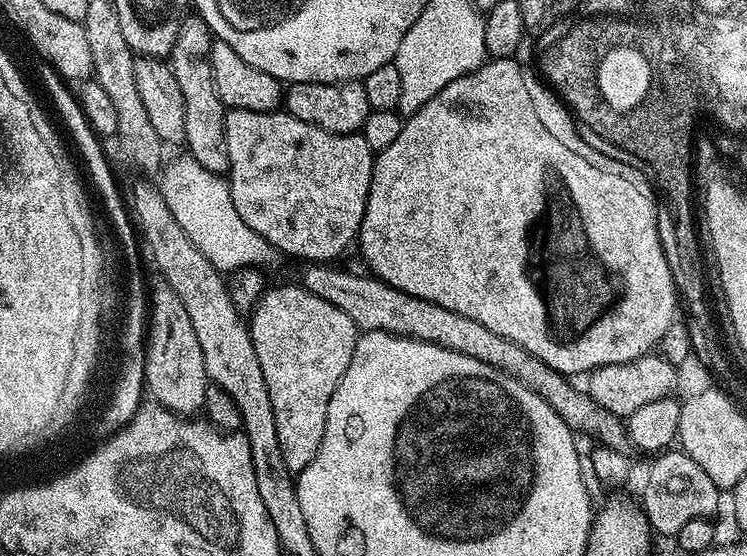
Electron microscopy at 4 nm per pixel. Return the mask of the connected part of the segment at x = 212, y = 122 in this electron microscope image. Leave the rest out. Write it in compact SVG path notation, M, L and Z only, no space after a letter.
M192 14L185 19L170 57L170 67L178 86L182 89L182 102L186 110L187 155L215 174L227 173L230 169L230 154L226 150L224 129L225 106L214 90L214 74L210 70L210 50L214 37L199 15Z

